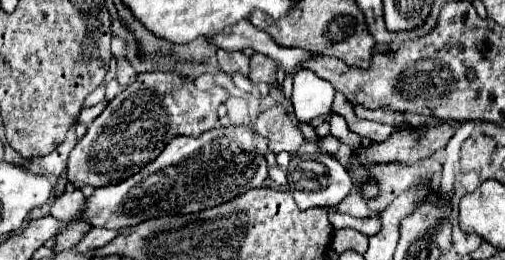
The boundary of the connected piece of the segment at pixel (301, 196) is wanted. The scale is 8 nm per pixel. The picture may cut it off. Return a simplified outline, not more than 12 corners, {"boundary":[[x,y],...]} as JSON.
{"boundary":[[322,152],[290,160],[288,188],[300,210],[332,208],[352,190]]}

